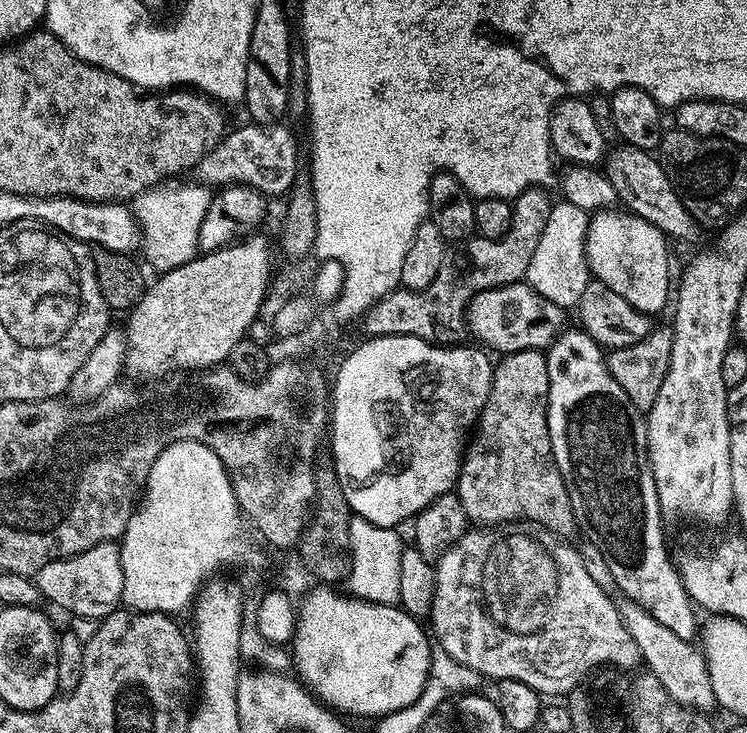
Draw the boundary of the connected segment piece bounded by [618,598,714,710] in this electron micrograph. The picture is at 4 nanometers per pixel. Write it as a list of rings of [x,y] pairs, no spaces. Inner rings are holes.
[[[624,598],[619,601],[618,607],[626,630],[630,630],[630,638],[638,642],[641,661],[645,665],[648,663],[647,671],[662,682],[665,690],[686,708],[708,710],[708,707],[713,707],[708,661],[704,659],[703,651],[693,641],[678,638],[678,634],[666,630],[666,626],[662,626],[662,622],[658,622],[658,618],[654,618],[638,602]]]

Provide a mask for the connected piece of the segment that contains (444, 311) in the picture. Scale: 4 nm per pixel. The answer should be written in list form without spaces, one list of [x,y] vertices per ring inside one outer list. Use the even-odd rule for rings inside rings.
[[[527,188],[521,196],[515,197],[512,209],[512,225],[502,238],[487,240],[481,236],[469,238],[453,247],[438,270],[438,278],[430,282],[421,292],[403,286],[385,292],[376,305],[369,308],[362,317],[364,336],[368,338],[411,338],[424,340],[433,346],[456,346],[466,336],[468,303],[479,292],[494,290],[507,284],[518,284],[525,279],[534,250],[538,247],[547,219],[554,205],[547,191]]]

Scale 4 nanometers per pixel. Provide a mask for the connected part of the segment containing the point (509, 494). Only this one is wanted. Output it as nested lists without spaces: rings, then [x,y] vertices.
[[[543,351],[507,353],[491,369],[488,400],[460,462],[454,491],[469,521],[480,526],[528,520],[557,534],[574,528],[570,494],[550,446],[548,358]]]

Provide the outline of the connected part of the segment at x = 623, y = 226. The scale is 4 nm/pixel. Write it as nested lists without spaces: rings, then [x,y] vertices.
[[[618,210],[595,213],[589,219],[586,236],[586,261],[591,275],[625,298],[639,312],[654,316],[669,303],[670,260],[668,238],[641,216]]]

